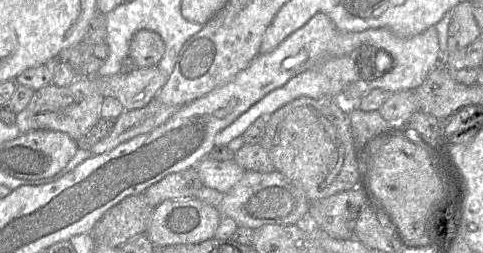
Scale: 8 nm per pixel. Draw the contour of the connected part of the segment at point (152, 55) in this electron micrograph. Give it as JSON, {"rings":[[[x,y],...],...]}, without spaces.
{"rings":[[[151,30],[137,31],[130,42],[129,57],[139,68],[156,66],[164,52],[165,45],[161,36]]]}

